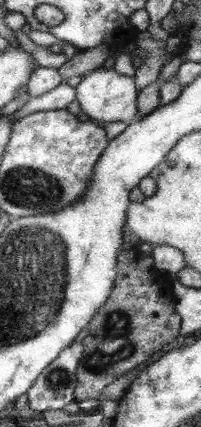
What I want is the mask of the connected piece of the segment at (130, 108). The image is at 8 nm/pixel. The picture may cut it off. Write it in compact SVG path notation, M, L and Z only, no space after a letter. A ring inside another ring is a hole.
M101 66L83 75L75 87L75 99L81 108L80 116L99 126L102 123L128 123L128 118L134 118L137 109L134 106L134 102L137 102L136 86L132 79L118 74L113 67L105 69Z

